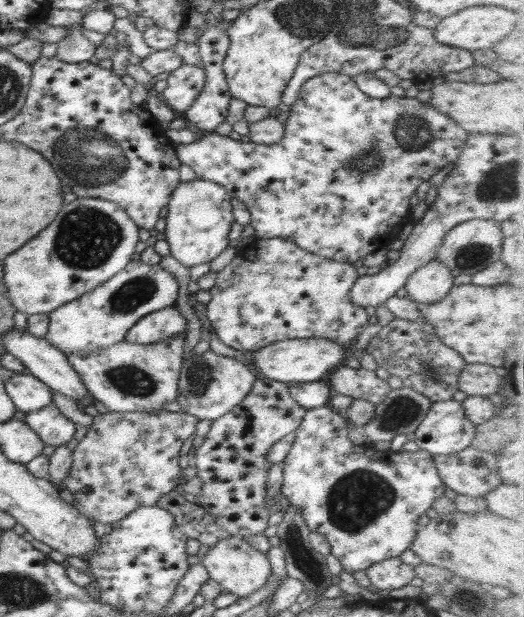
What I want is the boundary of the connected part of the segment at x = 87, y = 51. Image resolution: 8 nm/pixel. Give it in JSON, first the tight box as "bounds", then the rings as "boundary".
{"bounds":[55,23,96,64],"boundary":[[[82,23],[70,25],[70,34],[58,43],[55,57],[68,64],[90,60],[95,55],[96,46],[84,35]]]}

